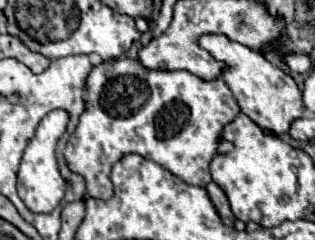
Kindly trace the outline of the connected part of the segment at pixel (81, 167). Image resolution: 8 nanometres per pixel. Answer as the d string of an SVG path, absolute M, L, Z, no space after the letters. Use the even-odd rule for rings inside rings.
M127 59L127 65L125 63L119 65L119 61L111 61L111 63L105 61L95 65L91 75L87 77L85 99L87 99L85 111L79 119L75 133L71 135L65 147L65 159L71 171L85 177L87 181L85 197L97 197L97 199L113 197L113 185L101 185L101 183L107 183L111 165L129 153L139 153L141 157L159 163L187 185L205 187L211 181L207 167L213 153L217 153L223 127L241 113L237 101L233 99L223 79L205 81L189 71L153 71L143 67L139 61L131 61L131 59Z

